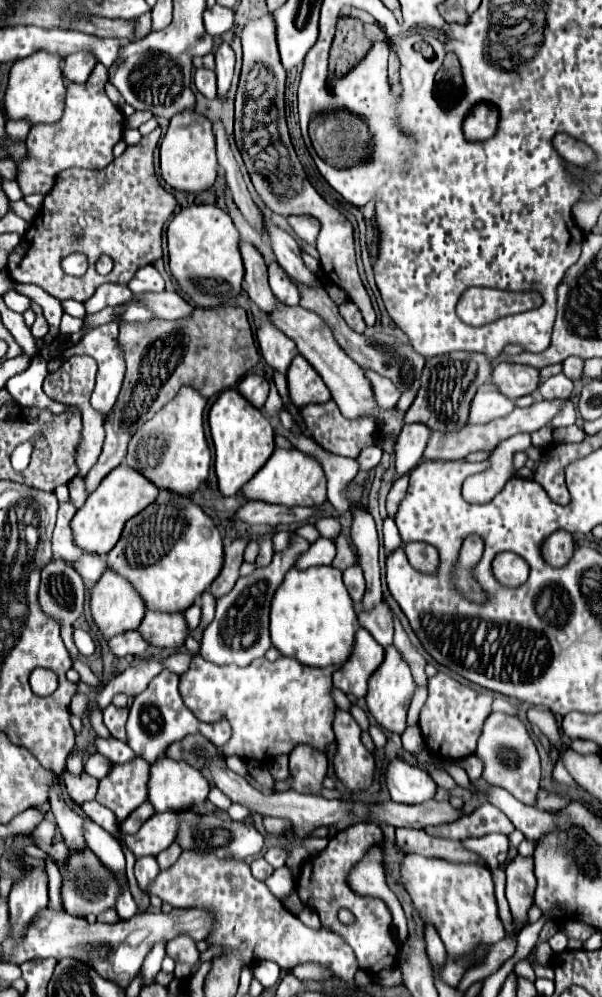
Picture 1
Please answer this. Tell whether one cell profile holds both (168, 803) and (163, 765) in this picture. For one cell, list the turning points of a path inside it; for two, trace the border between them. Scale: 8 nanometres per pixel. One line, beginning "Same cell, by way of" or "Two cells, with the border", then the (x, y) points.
Same cell, by way of (174, 783)

